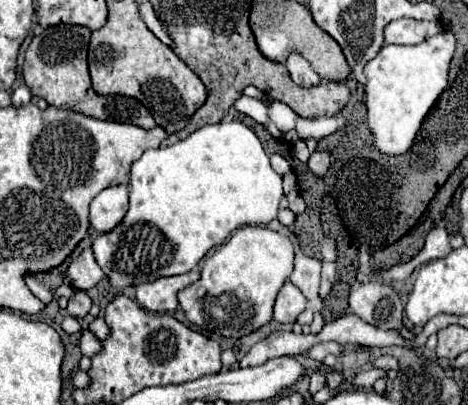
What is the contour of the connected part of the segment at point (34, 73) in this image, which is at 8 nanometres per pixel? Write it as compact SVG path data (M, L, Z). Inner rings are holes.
M56 25L44 29L42 35L34 37L26 49L26 59L22 65L22 77L32 95L46 99L52 107L70 109L88 117L118 121L118 123L134 123L142 129L152 129L156 125L150 111L132 97L110 95L100 97L90 83L88 65L86 65L86 51L90 41L90 29L80 25Z

